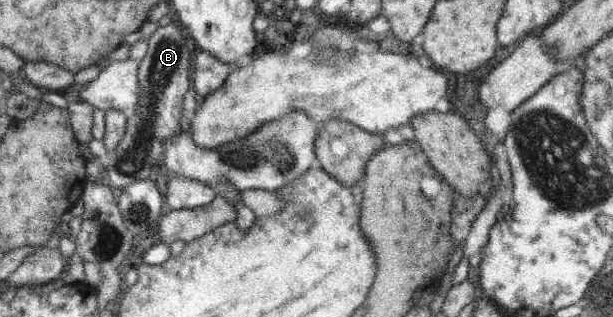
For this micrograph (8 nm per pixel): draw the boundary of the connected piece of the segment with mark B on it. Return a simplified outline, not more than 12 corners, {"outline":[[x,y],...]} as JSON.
{"outline":[[174,22],[139,62],[138,105],[102,159],[109,185],[149,179],[182,132],[193,50]]}

